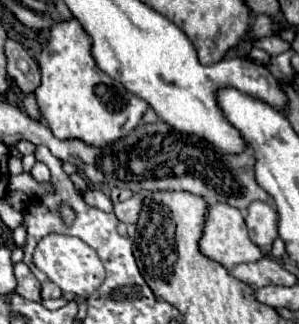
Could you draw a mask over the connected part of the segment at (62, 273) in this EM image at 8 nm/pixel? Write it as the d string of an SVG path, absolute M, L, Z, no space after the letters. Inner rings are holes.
M50 233L46 235L34 251L34 263L40 271L44 271L62 291L70 291L82 297L88 297L92 291L100 287L104 281L104 265L100 263L100 257L92 247L88 247L82 239L60 235L60 233Z

